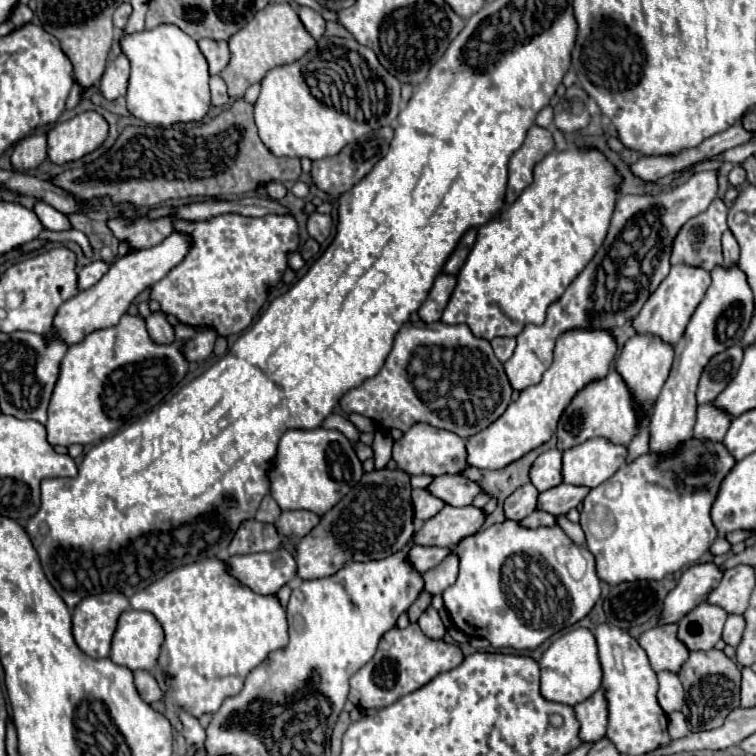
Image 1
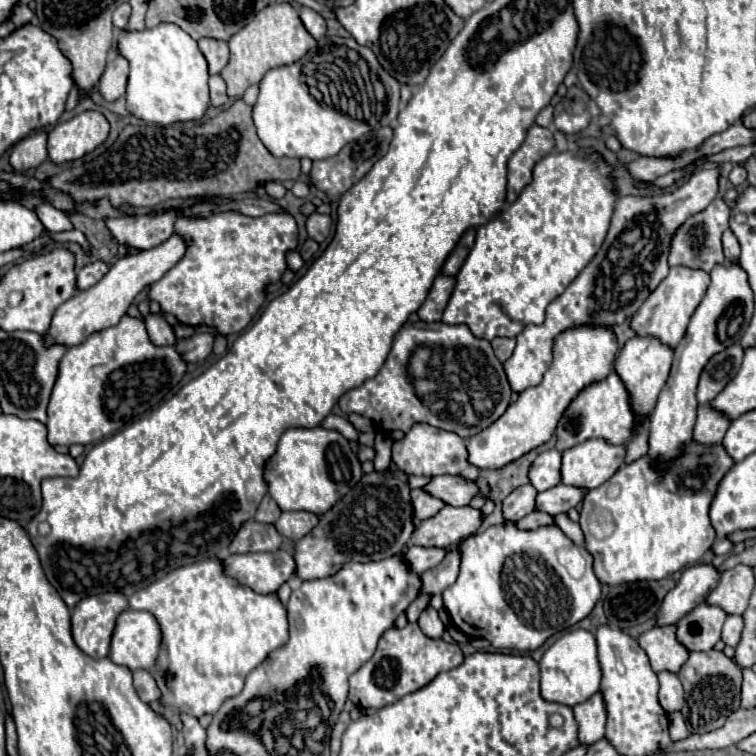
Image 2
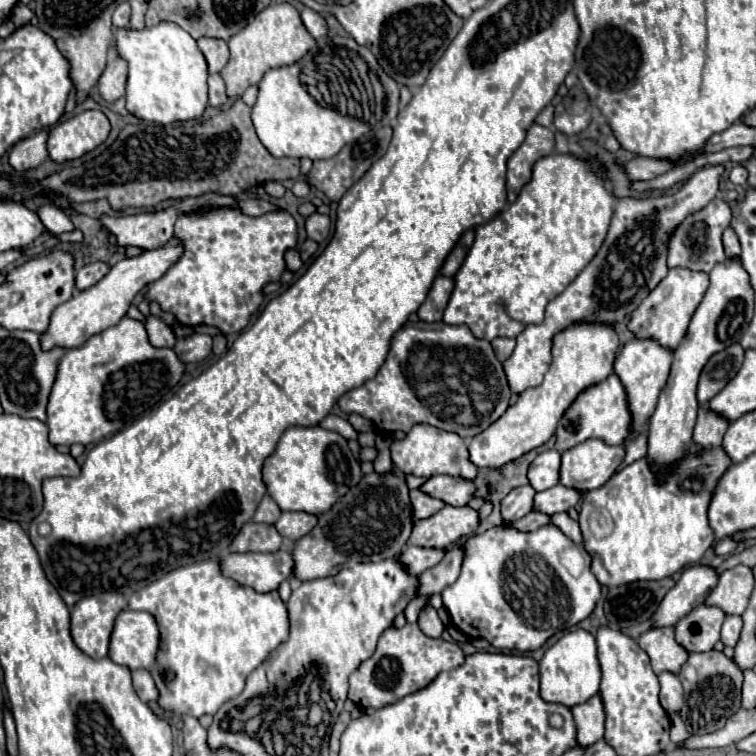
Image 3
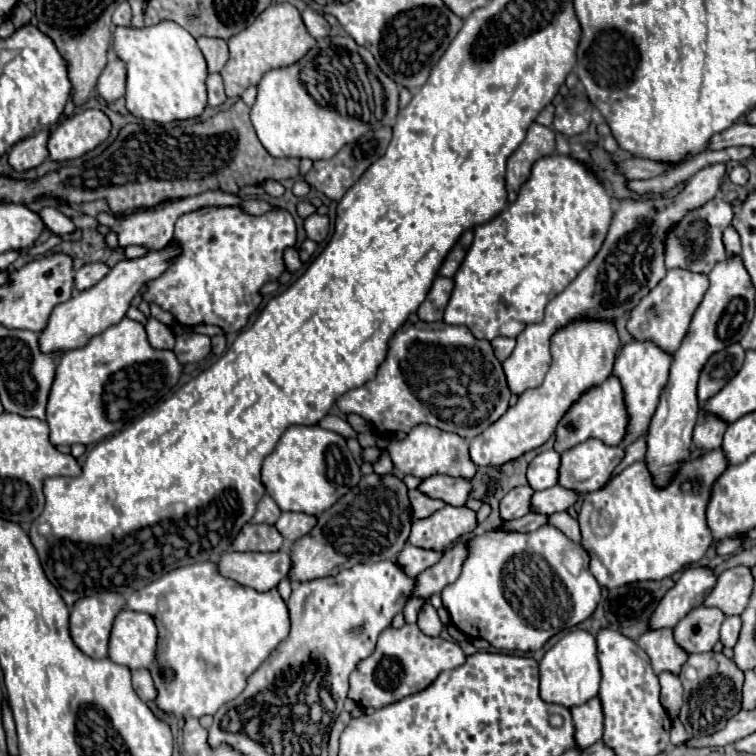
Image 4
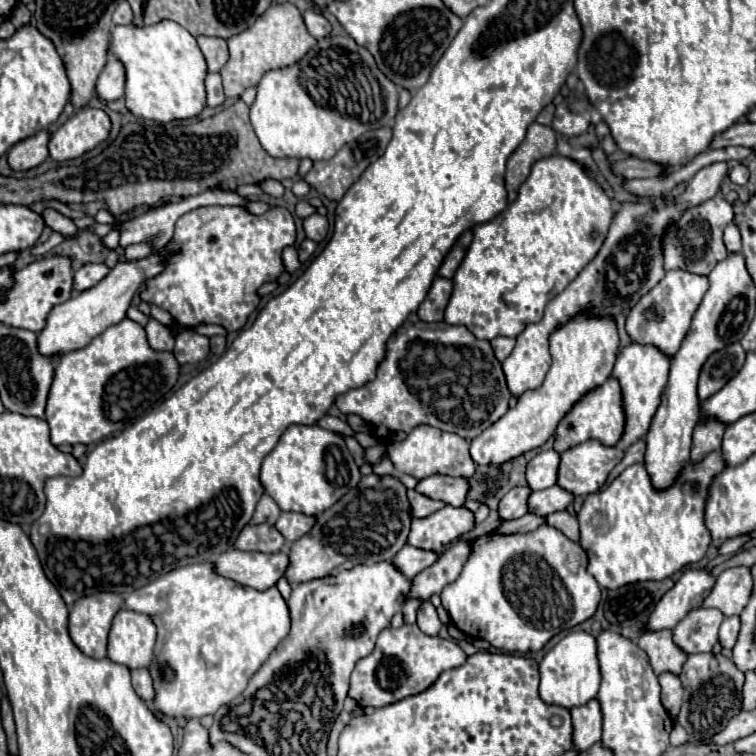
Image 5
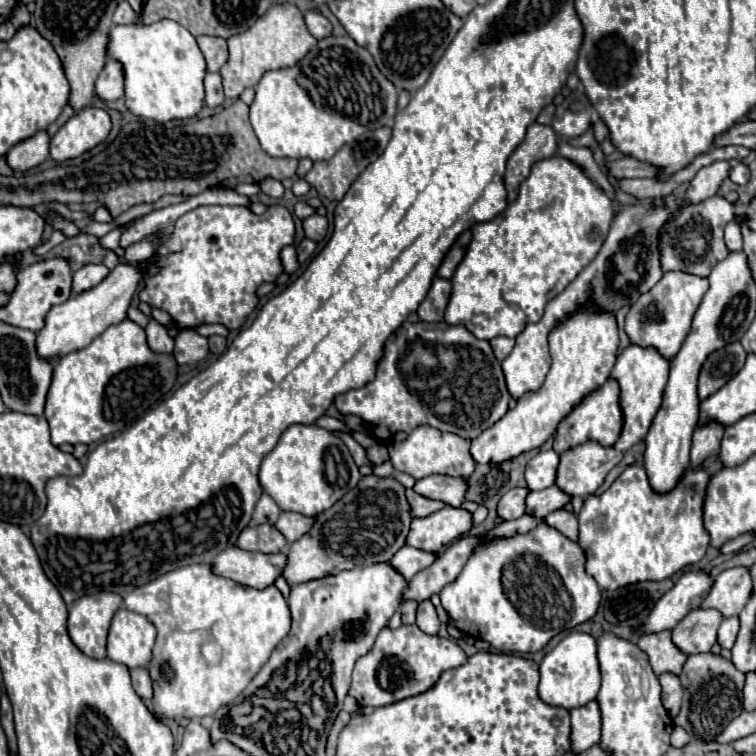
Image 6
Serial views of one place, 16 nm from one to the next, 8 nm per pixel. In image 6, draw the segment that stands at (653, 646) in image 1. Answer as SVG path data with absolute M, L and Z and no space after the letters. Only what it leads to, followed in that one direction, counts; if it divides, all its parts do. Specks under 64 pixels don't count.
M664 630L660 634L642 636L638 640L638 648L648 654L650 666L652 666L656 676L660 676L664 672L670 672L670 674L678 676L682 672L682 666L686 662L686 654L680 652L672 644L672 638L670 638L668 630Z

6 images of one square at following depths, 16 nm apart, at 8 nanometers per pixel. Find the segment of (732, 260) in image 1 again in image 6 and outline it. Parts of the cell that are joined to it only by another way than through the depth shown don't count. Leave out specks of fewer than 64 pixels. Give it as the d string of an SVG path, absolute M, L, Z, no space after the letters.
M736 216L734 220L728 222L726 226L726 246L728 250L742 250L742 232L740 232L740 226L744 222L746 216Z

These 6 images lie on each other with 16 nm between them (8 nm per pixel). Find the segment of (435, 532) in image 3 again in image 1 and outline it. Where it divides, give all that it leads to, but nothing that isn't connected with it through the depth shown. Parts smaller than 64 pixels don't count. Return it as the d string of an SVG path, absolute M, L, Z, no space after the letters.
M444 506L436 516L422 522L412 534L410 544L454 548L462 538L476 534L484 518L484 512L474 506Z

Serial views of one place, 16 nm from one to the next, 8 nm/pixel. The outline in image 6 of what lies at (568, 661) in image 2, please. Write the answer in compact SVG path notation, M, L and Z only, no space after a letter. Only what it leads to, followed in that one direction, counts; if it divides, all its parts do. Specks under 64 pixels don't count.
M584 632L568 634L554 650L550 650L540 664L540 686L538 696L550 706L564 710L580 708L596 698L600 690L600 668L596 658L596 640Z

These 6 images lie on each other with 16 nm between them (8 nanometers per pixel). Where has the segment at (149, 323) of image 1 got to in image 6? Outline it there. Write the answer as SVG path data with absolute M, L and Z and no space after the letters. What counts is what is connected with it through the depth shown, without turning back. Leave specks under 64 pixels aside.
M150 320L150 324L146 326L146 338L148 338L148 346L150 346L152 352L172 354L174 340L168 336L166 328L162 324L158 324L156 320Z

